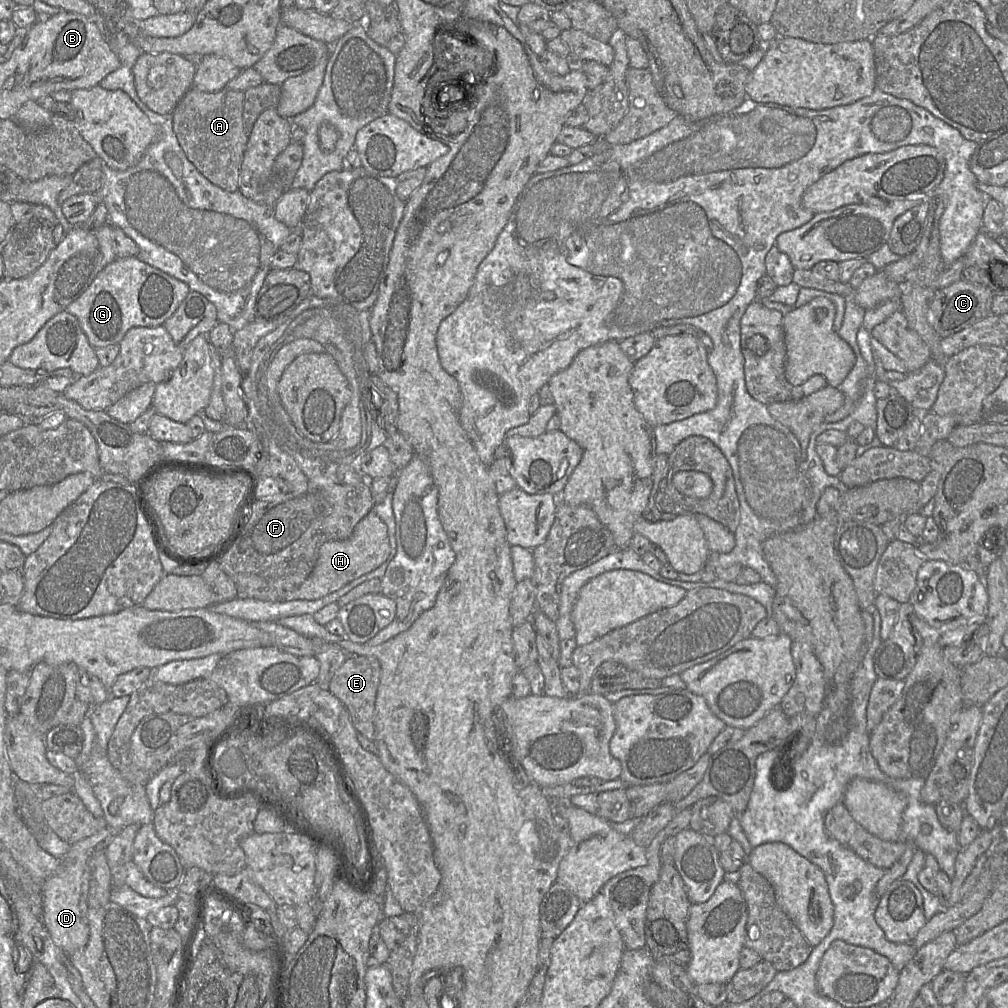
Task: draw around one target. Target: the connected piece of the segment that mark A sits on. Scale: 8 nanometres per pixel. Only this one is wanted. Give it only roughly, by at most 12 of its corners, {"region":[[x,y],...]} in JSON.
{"region":[[191,87],[172,112],[188,160],[239,188],[242,91]]}

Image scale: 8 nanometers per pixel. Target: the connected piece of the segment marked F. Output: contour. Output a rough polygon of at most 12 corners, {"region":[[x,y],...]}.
{"region":[[368,481],[257,500],[220,560],[237,597],[285,601],[374,507]]}

